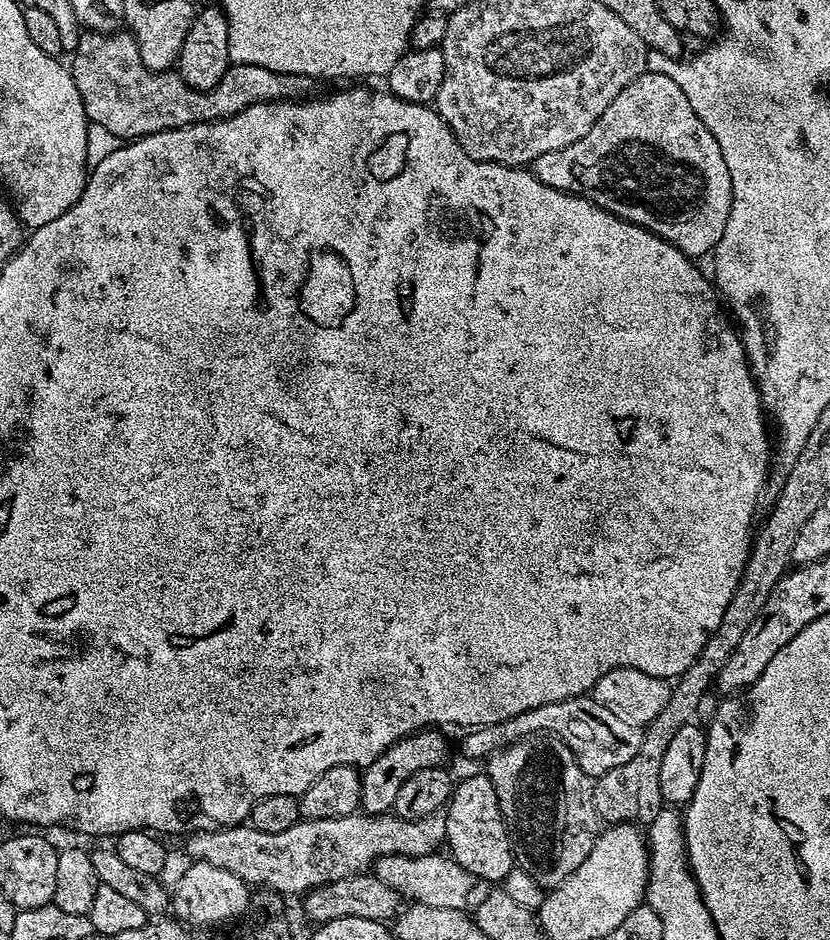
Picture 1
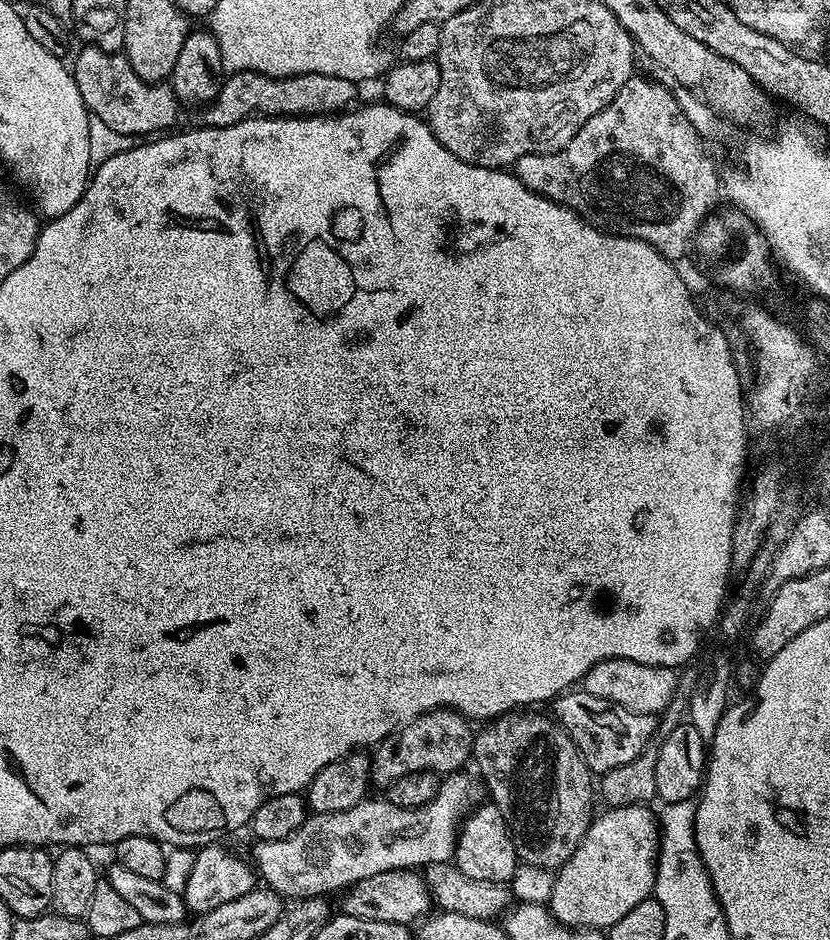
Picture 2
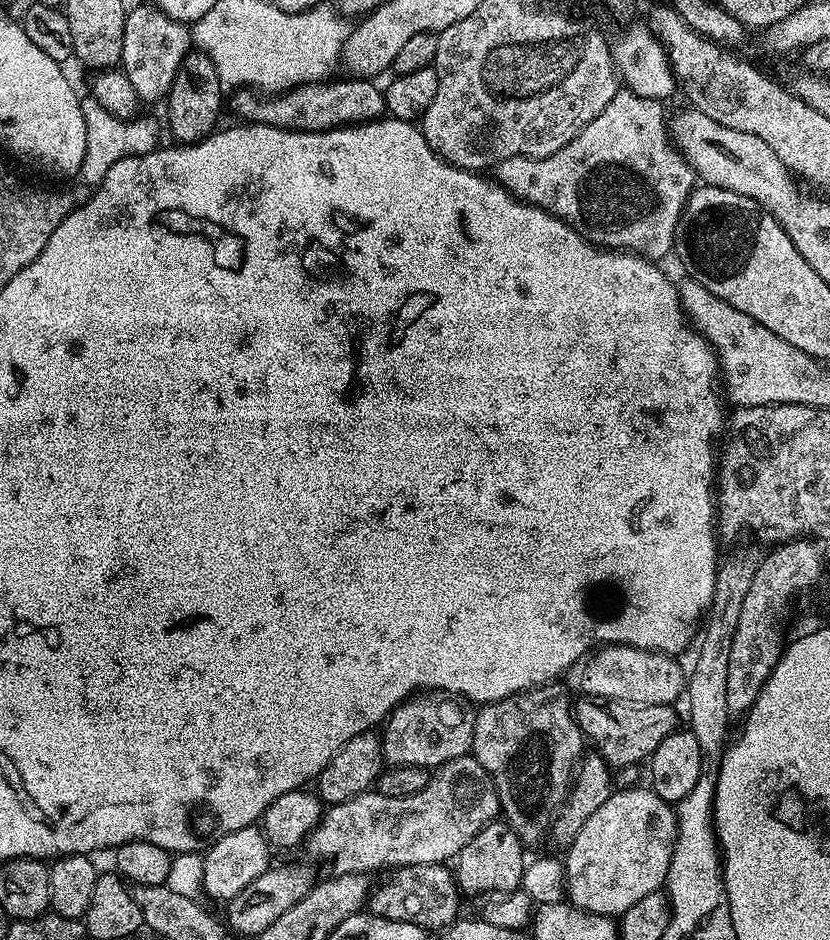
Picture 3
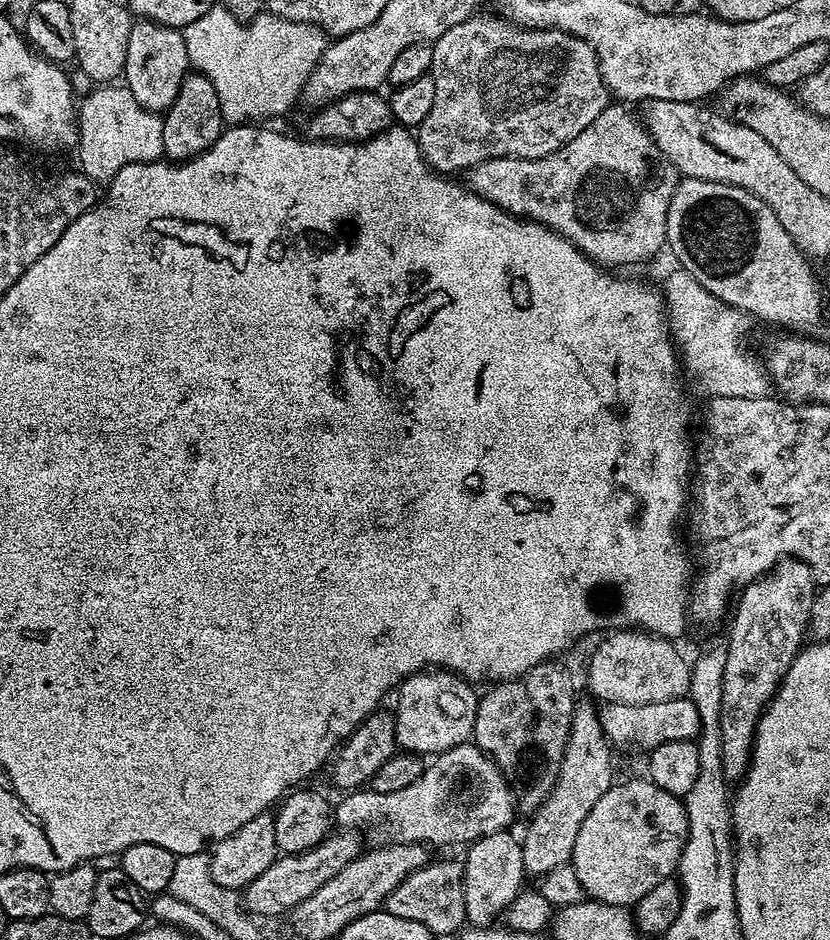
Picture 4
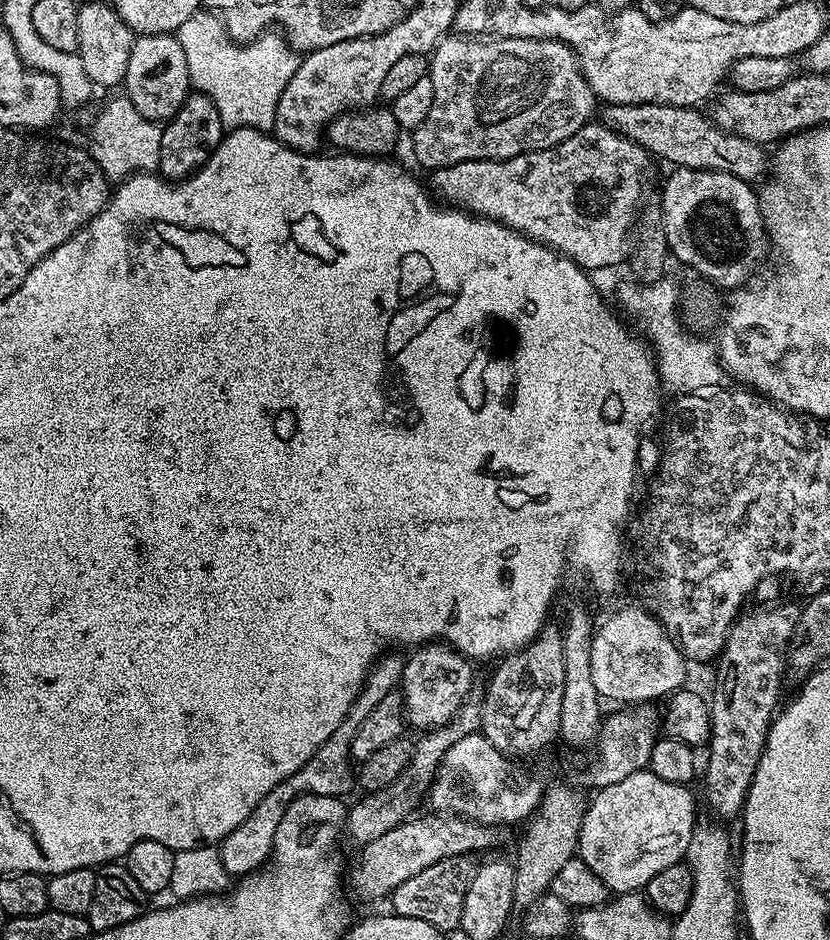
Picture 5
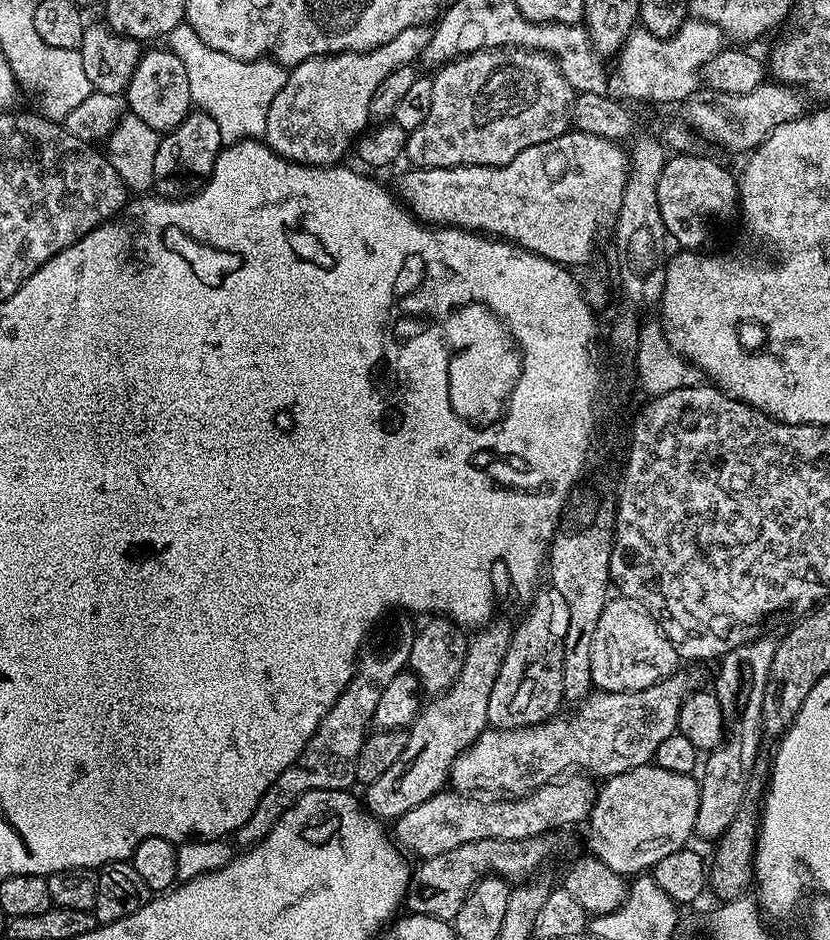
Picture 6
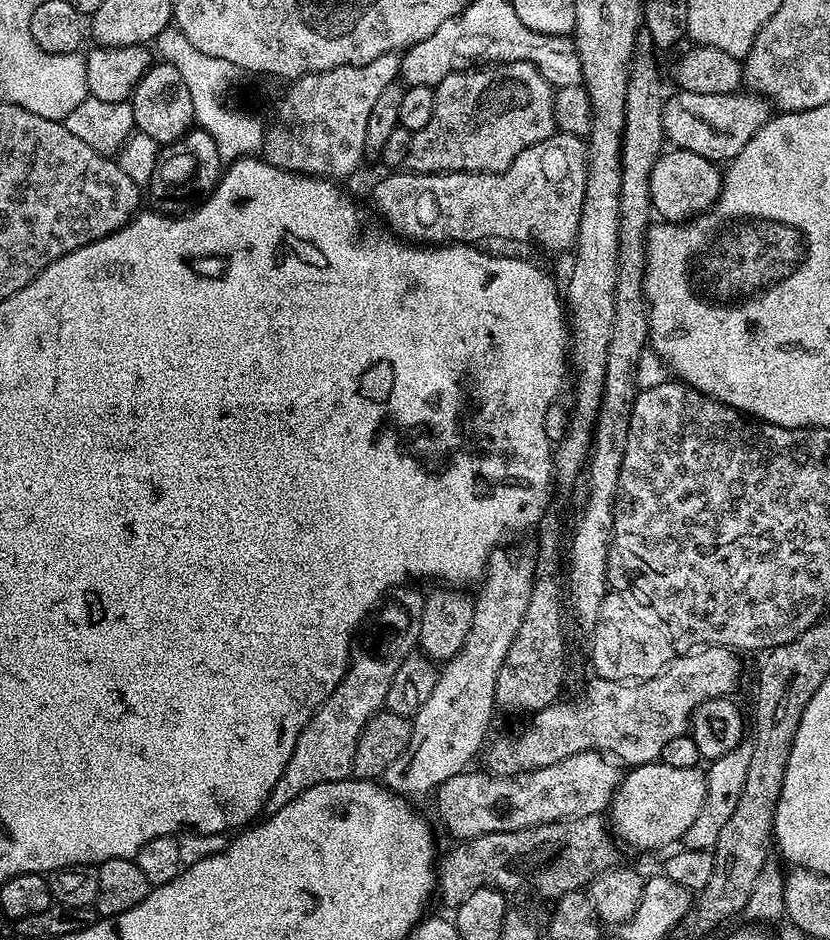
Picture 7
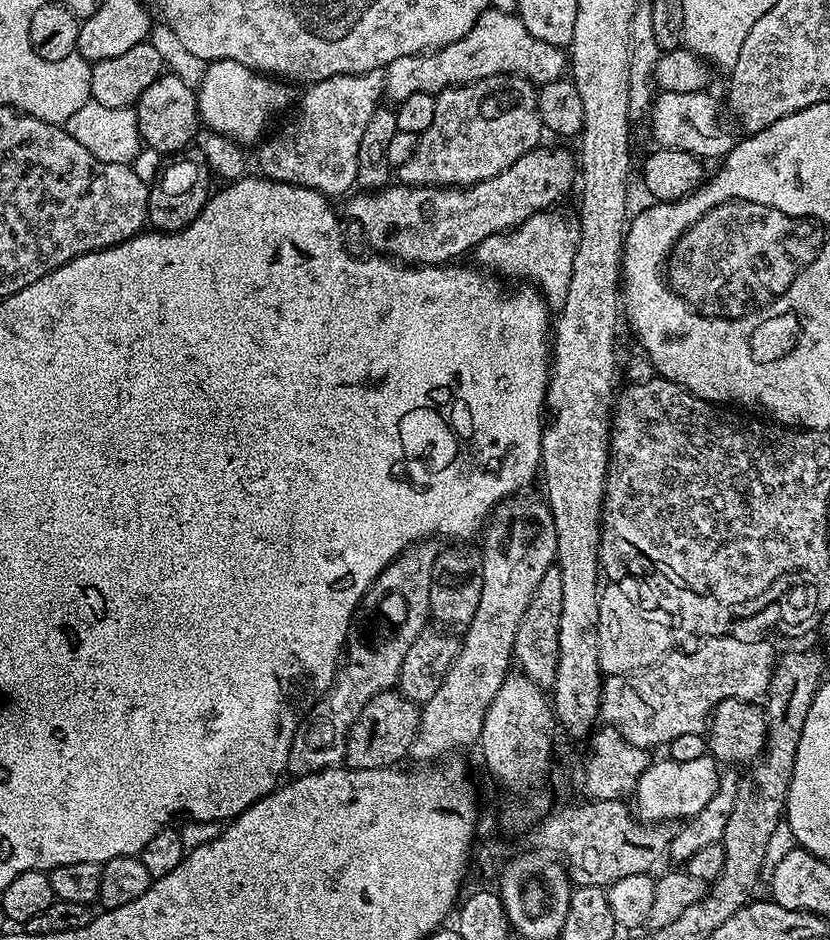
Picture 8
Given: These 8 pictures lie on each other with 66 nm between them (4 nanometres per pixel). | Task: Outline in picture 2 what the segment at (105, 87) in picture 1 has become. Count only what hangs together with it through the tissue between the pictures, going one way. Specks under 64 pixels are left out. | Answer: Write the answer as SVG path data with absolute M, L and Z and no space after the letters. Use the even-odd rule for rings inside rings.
M91 46L81 49L76 61L71 61L70 71L78 86L78 94L82 94L82 102L91 115L97 116L111 130L133 138L148 138L177 127L175 124L180 120L182 105L167 83L148 84L138 78L123 51L107 52ZM234 72L225 75L216 97L197 111L200 113L195 123L201 128L225 128L249 118L335 114L357 103L356 88L357 81L334 78L330 74L267 76L257 72Z

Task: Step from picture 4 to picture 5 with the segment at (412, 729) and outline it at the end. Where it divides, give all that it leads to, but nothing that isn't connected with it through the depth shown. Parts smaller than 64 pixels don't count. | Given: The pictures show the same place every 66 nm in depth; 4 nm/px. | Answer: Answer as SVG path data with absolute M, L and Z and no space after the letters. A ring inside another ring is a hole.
M429 642L419 645L416 652L404 661L404 673L399 687L404 697L404 719L420 730L441 728L460 713L463 704L469 703L472 692L473 661L463 656L447 642Z

